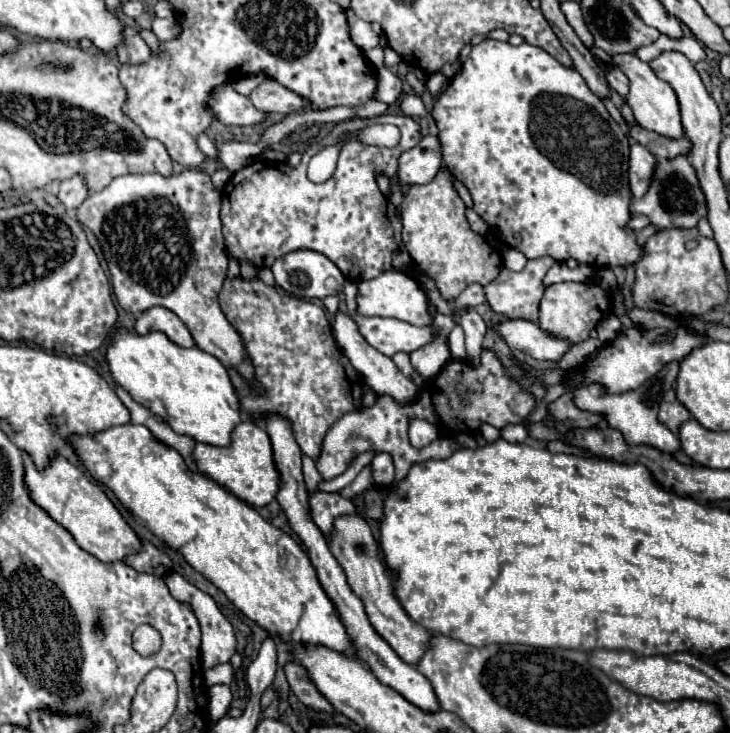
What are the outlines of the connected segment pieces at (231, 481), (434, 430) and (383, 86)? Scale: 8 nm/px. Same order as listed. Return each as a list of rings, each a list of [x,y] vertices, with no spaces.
[[[243,420],[233,432],[231,432],[231,444],[229,446],[211,446],[197,442],[191,458],[197,464],[197,470],[217,484],[225,486],[229,492],[233,492],[237,498],[245,500],[251,506],[267,506],[279,492],[279,472],[273,464],[273,450],[271,440],[263,428],[253,424],[251,420]]]
[[[411,418],[411,422],[409,422],[409,440],[415,448],[423,448],[423,446],[431,444],[433,440],[437,440],[439,436],[441,436],[441,430],[433,422]]]
[[[379,68],[377,70],[377,90],[375,90],[373,98],[379,102],[385,102],[385,104],[393,104],[399,100],[399,96],[401,96],[399,76],[395,76],[387,68]]]

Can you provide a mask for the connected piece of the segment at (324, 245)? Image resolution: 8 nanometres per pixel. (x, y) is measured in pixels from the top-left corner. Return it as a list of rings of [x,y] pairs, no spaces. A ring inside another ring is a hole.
[[[383,114],[377,118],[353,118],[337,124],[325,138],[313,142],[303,152],[301,164],[295,168],[291,168],[287,162],[269,162],[265,158],[247,164],[243,170],[235,172],[223,188],[221,222],[227,242],[227,254],[237,260],[247,258],[253,266],[261,268],[271,266],[277,258],[293,250],[315,250],[325,254],[351,282],[377,278],[385,270],[409,274],[425,290],[425,294],[429,296],[429,304],[435,306],[439,314],[455,314],[461,308],[483,304],[485,292],[479,284],[467,286],[457,296],[457,300],[445,300],[439,294],[435,282],[431,282],[431,278],[427,278],[427,274],[423,274],[423,270],[419,270],[415,262],[411,262],[407,250],[403,250],[403,242],[399,238],[401,218],[397,216],[397,208],[377,188],[377,172],[389,174],[389,178],[393,178],[397,172],[399,154],[417,146],[419,140],[419,124],[409,116]],[[385,122],[395,124],[401,130],[401,142],[395,148],[367,146],[359,140],[351,140],[341,148],[337,170],[327,182],[315,184],[307,178],[307,162],[321,148],[333,144],[345,132]]]

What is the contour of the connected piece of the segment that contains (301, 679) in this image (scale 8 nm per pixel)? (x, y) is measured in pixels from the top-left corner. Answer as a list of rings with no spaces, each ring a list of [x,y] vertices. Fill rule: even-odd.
[[[289,662],[285,664],[285,674],[289,680],[291,690],[295,692],[295,696],[311,710],[315,712],[329,712],[333,714],[333,706],[319,694],[319,690],[313,686],[313,682],[307,676],[307,670],[303,666],[299,666],[297,662]]]

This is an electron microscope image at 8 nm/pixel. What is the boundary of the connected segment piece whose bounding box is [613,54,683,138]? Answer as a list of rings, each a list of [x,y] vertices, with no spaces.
[[[619,54],[613,56],[615,68],[619,68],[631,82],[631,90],[627,96],[627,104],[633,110],[635,120],[657,134],[663,134],[667,138],[683,138],[683,126],[681,126],[681,114],[679,114],[679,102],[673,92],[673,88],[655,76],[655,72],[649,68],[649,64],[641,62],[635,54]]]

